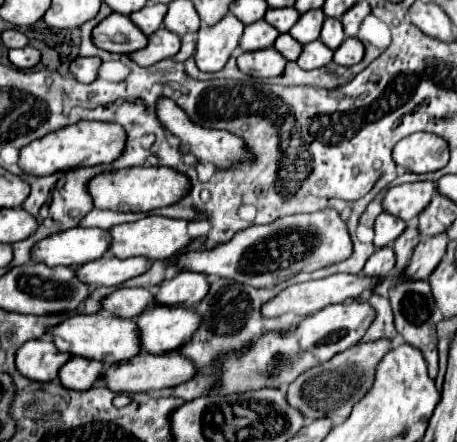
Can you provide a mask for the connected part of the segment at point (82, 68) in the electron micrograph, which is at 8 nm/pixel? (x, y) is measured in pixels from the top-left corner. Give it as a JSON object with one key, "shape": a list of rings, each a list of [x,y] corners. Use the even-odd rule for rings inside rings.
{"shape":[[[76,58],[76,62],[72,62],[70,70],[72,74],[76,76],[76,80],[84,82],[84,84],[90,84],[98,78],[98,68],[100,68],[102,60],[100,58]]]}

